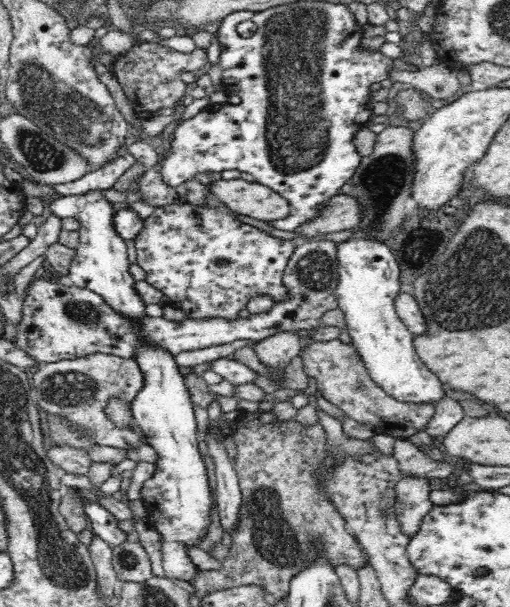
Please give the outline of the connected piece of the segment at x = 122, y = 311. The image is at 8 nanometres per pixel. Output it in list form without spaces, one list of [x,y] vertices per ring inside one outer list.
[[[95,190],[86,194],[61,196],[51,201],[50,210],[58,218],[73,218],[80,223],[79,244],[72,259],[68,278],[80,288],[87,288],[100,295],[116,313],[141,325],[146,314],[146,304],[138,294],[136,281],[131,275],[127,257],[126,242],[114,231],[112,218],[119,206],[104,199],[102,191]]]

